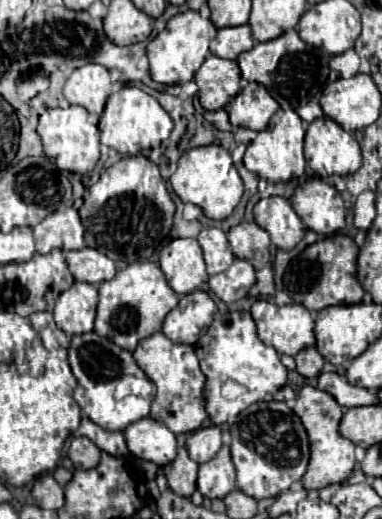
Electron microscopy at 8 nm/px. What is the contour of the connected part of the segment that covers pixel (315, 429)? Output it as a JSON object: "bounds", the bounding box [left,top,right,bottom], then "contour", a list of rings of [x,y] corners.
{"bounds":[293,386,355,490],"contour":[[[303,386],[293,410],[301,418],[305,430],[309,434],[311,456],[309,456],[307,472],[301,478],[301,484],[305,486],[305,490],[321,490],[329,484],[345,482],[355,466],[355,454],[353,454],[355,444],[351,444],[351,440],[345,440],[339,434],[339,420],[343,418],[343,412],[341,412],[339,404],[335,402],[335,398],[319,388]]]}

